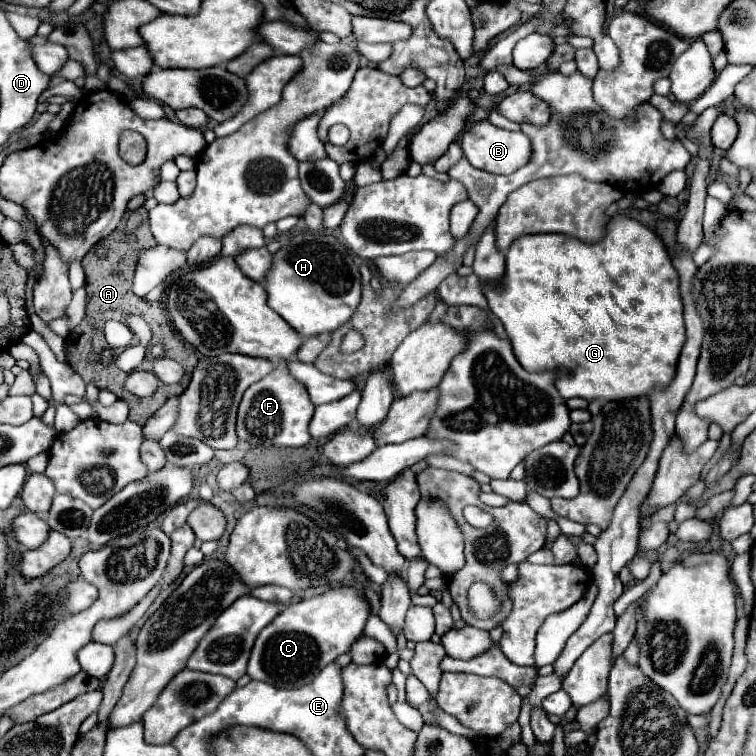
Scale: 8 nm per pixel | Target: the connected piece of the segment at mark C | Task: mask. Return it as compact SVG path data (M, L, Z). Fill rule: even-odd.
M335 586L327 592L287 606L257 636L247 674L279 688L299 688L315 678L315 672L347 652L365 628L369 604L353 586Z

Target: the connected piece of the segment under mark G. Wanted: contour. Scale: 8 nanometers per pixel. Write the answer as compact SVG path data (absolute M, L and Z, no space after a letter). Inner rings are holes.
M621 214L613 216L607 222L601 240L597 240L597 242L583 242L579 238L569 238L565 234L525 234L525 236L519 236L505 250L505 274L503 274L503 278L499 282L491 282L491 284L481 282L481 290L487 298L489 310L505 326L505 332L511 338L515 356L525 370L543 372L543 370L553 370L555 366L567 366L573 370L573 376L563 376L557 380L557 390L561 392L563 398L575 398L575 396L581 396L585 400L637 398L643 394L651 394L651 390L655 386L659 386L659 388L667 386L675 374L677 358L679 358L679 352L685 344L685 322L683 322L683 302L679 296L679 276L669 260L669 254L667 254L663 240L653 230L649 230L647 226L639 224L633 218L627 218Z

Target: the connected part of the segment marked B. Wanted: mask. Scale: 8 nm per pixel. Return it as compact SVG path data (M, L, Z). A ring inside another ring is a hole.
M489 120L475 122L469 130L465 130L459 136L459 144L463 148L465 158L479 170L491 172L491 174L511 174L517 168L525 166L531 156L531 140L523 132L509 132L503 128L493 126Z

